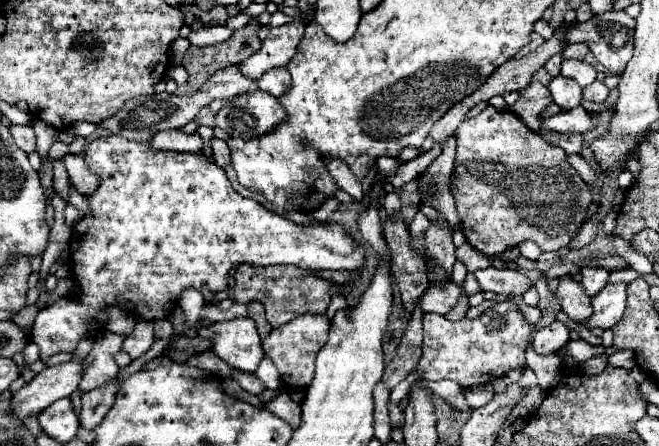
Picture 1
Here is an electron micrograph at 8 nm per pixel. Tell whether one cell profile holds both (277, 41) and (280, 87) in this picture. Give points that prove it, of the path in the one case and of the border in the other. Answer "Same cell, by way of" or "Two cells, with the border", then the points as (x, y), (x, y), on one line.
Two cells, with the border (257, 81), (262, 77), (262, 74), (265, 74), (268, 70), (271, 70), (272, 68), (277, 68), (280, 66), (287, 67)

